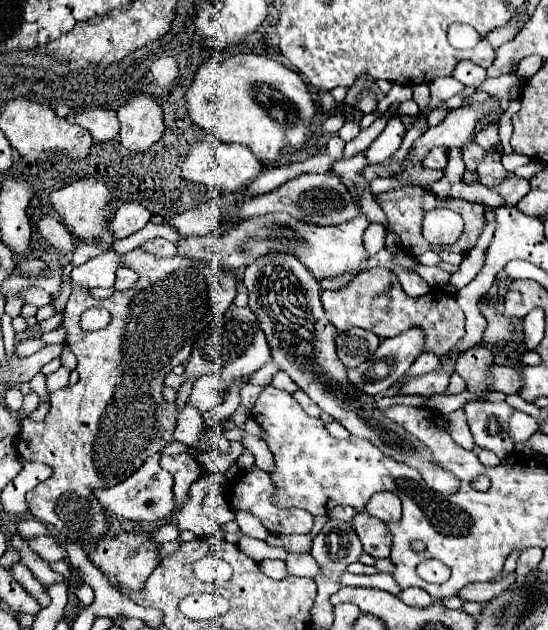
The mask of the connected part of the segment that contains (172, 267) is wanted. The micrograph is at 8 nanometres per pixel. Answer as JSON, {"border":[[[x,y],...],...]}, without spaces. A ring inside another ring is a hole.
{"border":[[[134,249],[124,255],[124,267],[130,267],[140,275],[138,283],[128,291],[114,293],[102,301],[92,299],[84,289],[72,291],[64,309],[64,325],[68,327],[66,343],[80,363],[80,379],[74,387],[58,389],[52,393],[52,407],[44,421],[32,421],[30,417],[22,419],[22,429],[16,439],[16,451],[24,461],[40,461],[52,469],[52,475],[44,483],[28,491],[28,511],[32,517],[50,525],[60,535],[76,537],[76,541],[90,541],[90,537],[100,539],[108,529],[102,507],[92,491],[120,483],[124,477],[132,475],[150,455],[162,451],[168,443],[174,441],[176,415],[180,409],[176,403],[168,403],[164,399],[164,377],[174,365],[190,357],[196,335],[200,335],[212,317],[228,311],[236,297],[236,275],[214,271],[206,261],[186,259],[180,255],[158,259],[142,249]],[[90,307],[104,307],[110,311],[112,319],[104,329],[84,331],[80,327],[80,315]]]}

